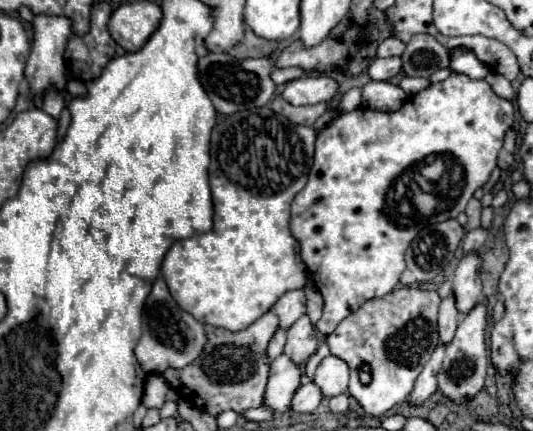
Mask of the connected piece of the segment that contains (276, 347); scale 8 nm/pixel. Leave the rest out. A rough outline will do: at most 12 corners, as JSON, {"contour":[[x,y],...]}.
{"contour":[[277,330],[269,342],[267,358],[275,360],[285,346],[285,332]]}

